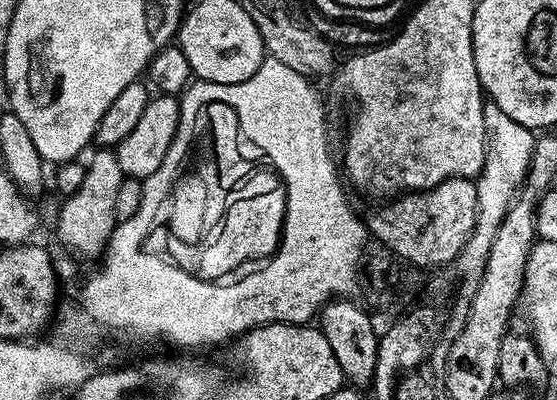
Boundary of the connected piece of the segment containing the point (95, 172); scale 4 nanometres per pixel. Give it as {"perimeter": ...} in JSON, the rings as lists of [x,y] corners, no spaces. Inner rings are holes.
{"perimeter":[[[95,150],[86,165],[85,182],[81,184],[81,190],[62,201],[63,209],[59,212],[55,228],[59,231],[60,242],[69,251],[102,253],[111,240],[111,235],[115,233],[117,193],[125,177],[121,162],[117,162],[114,151],[111,150]]]}

